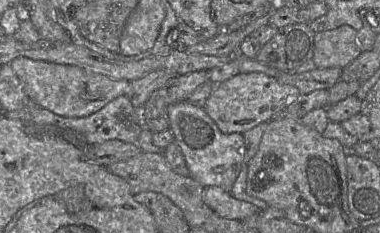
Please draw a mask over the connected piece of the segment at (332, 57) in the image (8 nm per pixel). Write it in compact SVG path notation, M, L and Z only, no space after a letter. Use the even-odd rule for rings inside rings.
M349 25L315 32L313 62L317 68L343 69L361 52L357 44L357 30Z

